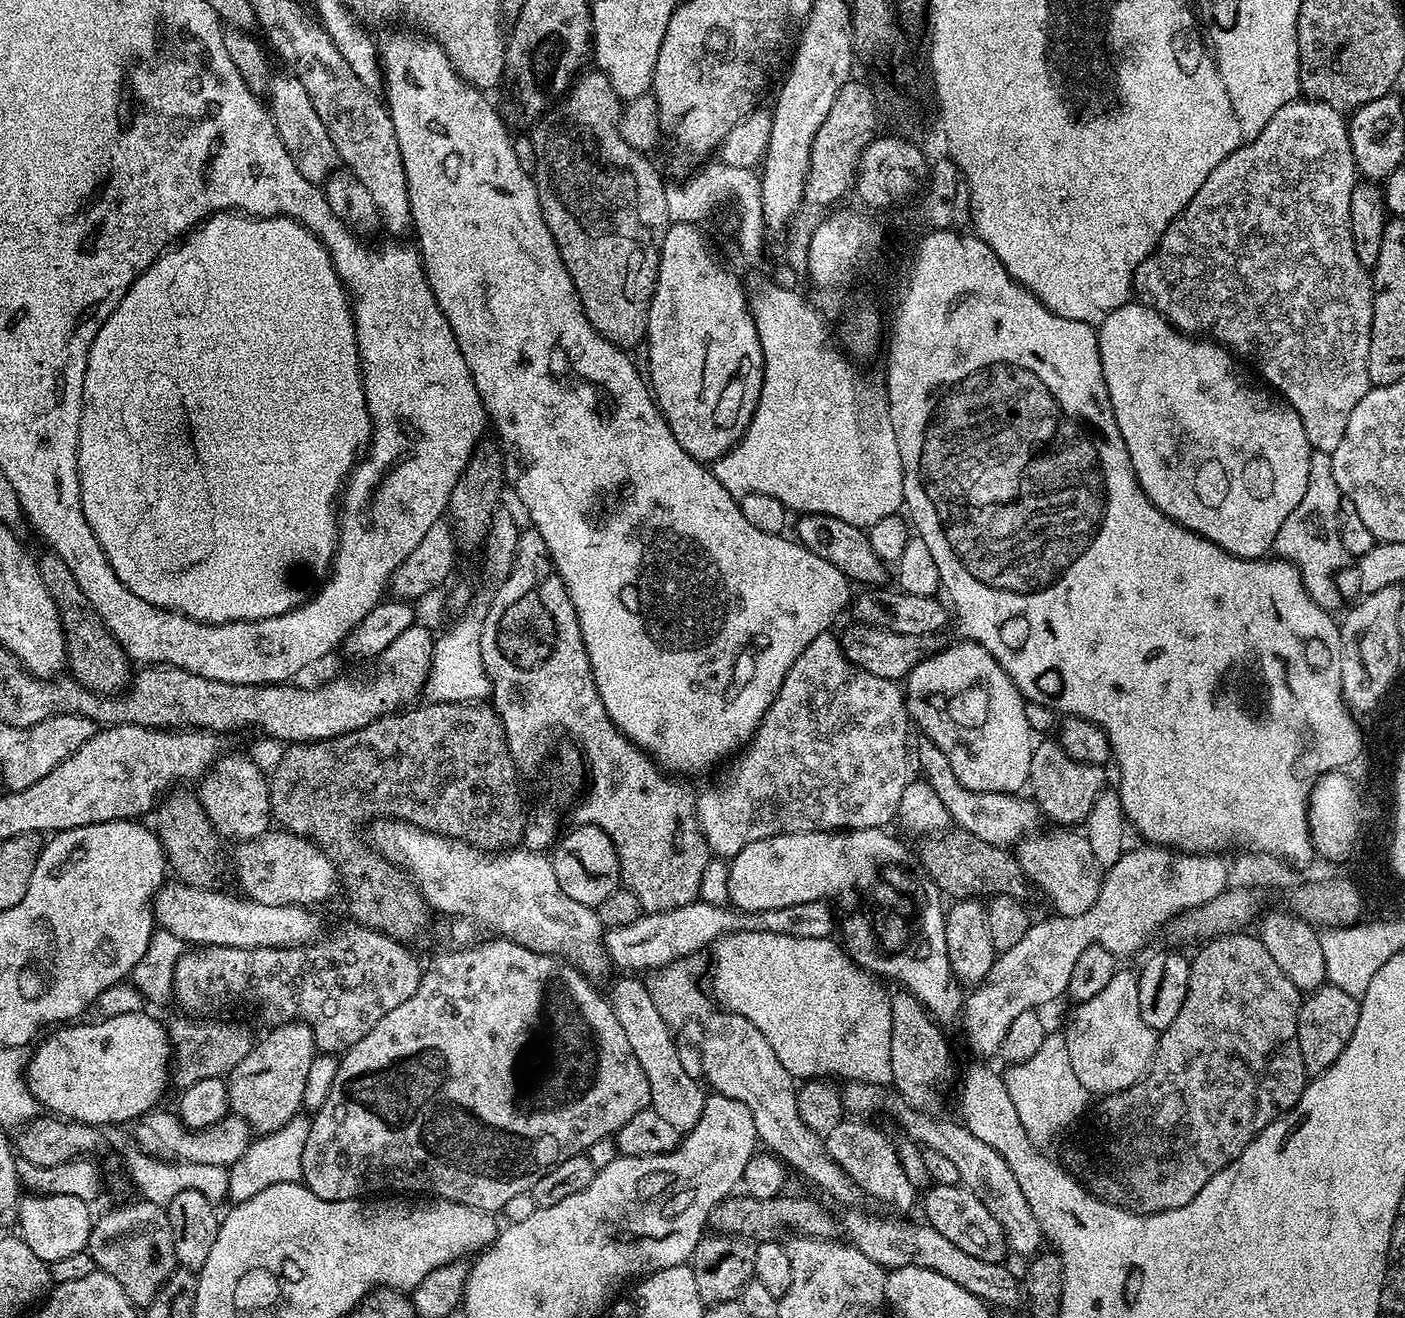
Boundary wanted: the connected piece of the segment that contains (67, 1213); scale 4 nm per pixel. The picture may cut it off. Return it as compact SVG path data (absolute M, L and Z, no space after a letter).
M28 1194L21 1199L18 1209L19 1235L26 1246L47 1265L58 1262L58 1258L70 1258L70 1254L85 1251L94 1223L93 1213L88 1213L89 1201L69 1196L38 1196Z

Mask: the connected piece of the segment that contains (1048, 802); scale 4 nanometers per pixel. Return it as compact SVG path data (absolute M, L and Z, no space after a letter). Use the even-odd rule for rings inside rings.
M1044 738L1035 745L1030 758L1030 774L1027 787L1032 788L1031 799L1045 817L1053 820L1056 826L1080 826L1085 823L1094 806L1095 799L1105 790L1108 776L1099 764L1078 762L1062 750L1059 739ZM1052 739L1052 740L1048 740Z

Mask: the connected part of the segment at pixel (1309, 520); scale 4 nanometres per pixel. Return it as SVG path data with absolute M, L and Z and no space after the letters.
M1313 451L1310 458L1310 478L1302 502L1290 510L1276 535L1274 552L1277 557L1289 560L1300 572L1304 588L1318 602L1318 606L1336 610L1342 604L1342 593L1336 586L1335 575L1349 563L1348 552L1342 546L1340 523L1336 521L1341 502L1338 482L1334 482L1332 453Z

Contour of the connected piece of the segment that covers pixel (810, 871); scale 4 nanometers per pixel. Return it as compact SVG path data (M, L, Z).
M854 828L851 830L837 830L835 832L780 832L777 836L762 838L761 840L751 840L737 856L731 857L728 873L730 874L730 894L731 903L739 908L741 912L760 912L763 908L781 908L790 906L801 900L827 900L835 902L844 911L844 917L839 917L838 932L844 935L842 939L843 947L846 949L853 962L859 964L867 972L875 974L877 977L885 978L889 976L892 980L897 980L897 985L903 986L907 991L912 992L924 1004L924 1009L932 1016L933 1020L941 1026L949 1026L961 1019L964 1002L966 999L965 989L962 987L956 975L952 972L950 958L946 950L946 930L944 929L944 918L946 915L945 905L940 905L942 901L941 893L935 884L927 878L922 878L919 871L911 872L904 868L908 864L908 848L896 836L891 836L891 831L882 828Z

